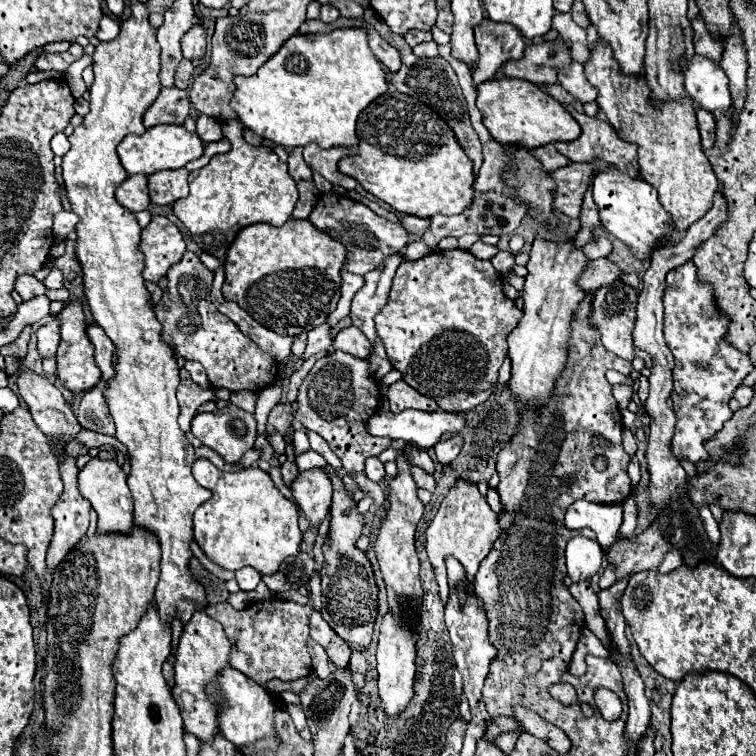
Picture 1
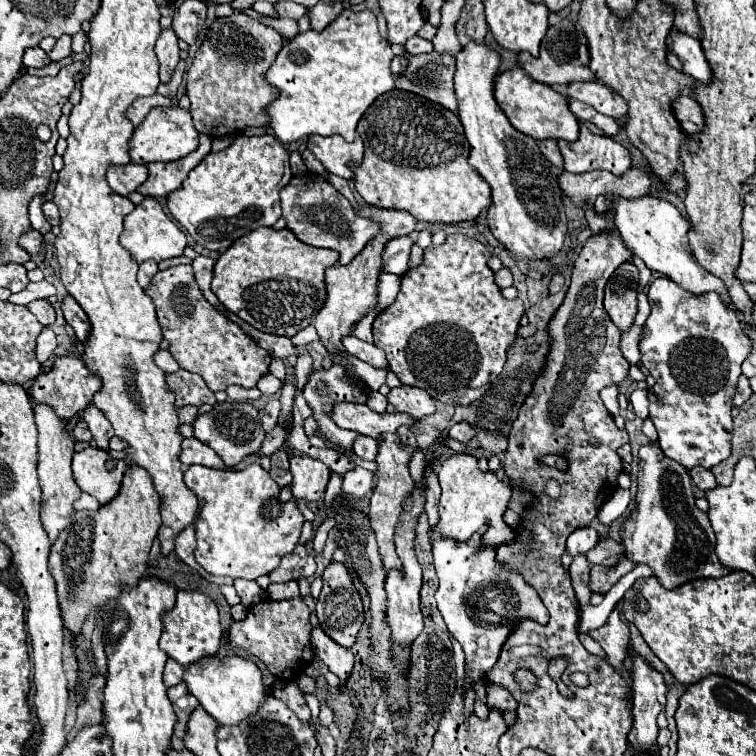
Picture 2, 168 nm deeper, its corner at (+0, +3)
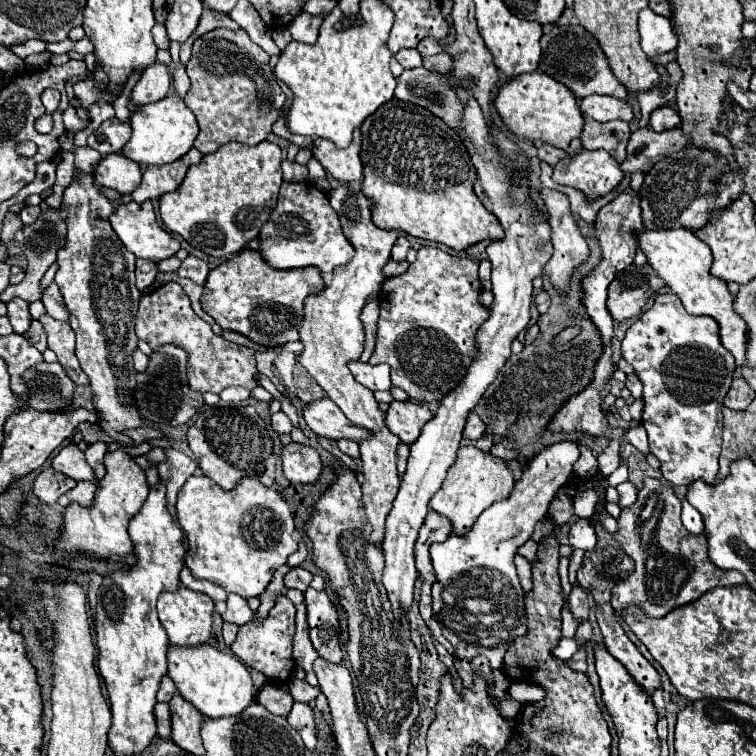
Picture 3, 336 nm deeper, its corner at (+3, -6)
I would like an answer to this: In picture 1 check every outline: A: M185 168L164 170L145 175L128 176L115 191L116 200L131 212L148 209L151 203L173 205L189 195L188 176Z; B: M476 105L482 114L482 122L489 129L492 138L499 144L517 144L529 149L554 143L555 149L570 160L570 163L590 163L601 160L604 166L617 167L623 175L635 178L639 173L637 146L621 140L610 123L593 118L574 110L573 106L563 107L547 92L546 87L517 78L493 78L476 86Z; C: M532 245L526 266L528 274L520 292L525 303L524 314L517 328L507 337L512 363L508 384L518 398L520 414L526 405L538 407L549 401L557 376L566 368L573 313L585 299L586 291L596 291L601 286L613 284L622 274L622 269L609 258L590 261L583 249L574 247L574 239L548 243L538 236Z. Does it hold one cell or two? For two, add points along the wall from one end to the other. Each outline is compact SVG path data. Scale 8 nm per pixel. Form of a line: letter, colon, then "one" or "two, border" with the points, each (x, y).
A: two, border (148, 175), (148, 198), (152, 202)
B: two, border (566, 107), (578, 124), (580, 133), (571, 141), (553, 142)
C: two, border (590, 261), (584, 266), (576, 279), (576, 283), (585, 291)

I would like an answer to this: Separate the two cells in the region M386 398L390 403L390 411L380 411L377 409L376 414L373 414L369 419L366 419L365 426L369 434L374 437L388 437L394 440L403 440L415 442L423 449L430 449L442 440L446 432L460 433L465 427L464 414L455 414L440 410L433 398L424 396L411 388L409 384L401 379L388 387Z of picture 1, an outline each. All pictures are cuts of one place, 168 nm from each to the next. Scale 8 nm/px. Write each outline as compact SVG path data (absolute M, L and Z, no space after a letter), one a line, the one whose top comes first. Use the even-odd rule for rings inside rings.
M403 379L388 387L386 398L391 406L390 411L393 411L393 413L399 413L407 409L424 412L436 412L440 410L433 398L417 392L409 384L406 384Z
M377 409L376 414L366 419L364 424L371 436L403 440L407 444L409 442L415 442L415 444L427 450L433 448L437 442L442 440L441 436L446 432L460 433L461 429L465 427L465 422L464 414L455 414L443 410L424 412L421 410L407 409L399 413L393 413L393 411L383 412Z

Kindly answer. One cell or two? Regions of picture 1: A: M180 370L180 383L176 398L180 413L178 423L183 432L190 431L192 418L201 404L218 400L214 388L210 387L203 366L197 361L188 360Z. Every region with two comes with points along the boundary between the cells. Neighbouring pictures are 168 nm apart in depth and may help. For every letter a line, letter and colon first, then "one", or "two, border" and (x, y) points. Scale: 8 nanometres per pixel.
A: two, border (185, 368), (196, 383), (202, 387), (210, 387)

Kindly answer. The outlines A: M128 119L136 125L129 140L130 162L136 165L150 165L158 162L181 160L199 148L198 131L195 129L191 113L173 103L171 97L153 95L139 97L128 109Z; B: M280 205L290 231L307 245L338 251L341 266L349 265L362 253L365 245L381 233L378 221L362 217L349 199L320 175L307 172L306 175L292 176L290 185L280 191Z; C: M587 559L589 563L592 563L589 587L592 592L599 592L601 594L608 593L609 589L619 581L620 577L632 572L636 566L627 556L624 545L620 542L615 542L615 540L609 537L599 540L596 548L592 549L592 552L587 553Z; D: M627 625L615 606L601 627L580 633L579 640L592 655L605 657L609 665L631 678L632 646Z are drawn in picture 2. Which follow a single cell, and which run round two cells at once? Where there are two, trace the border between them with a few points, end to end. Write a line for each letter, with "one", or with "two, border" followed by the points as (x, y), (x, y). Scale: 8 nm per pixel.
A: two, border (174, 106), (155, 107), (136, 126)
B: one
C: two, border (624, 552), (612, 565), (597, 563), (592, 565)
D: two, border (588, 633), (604, 650), (605, 656)

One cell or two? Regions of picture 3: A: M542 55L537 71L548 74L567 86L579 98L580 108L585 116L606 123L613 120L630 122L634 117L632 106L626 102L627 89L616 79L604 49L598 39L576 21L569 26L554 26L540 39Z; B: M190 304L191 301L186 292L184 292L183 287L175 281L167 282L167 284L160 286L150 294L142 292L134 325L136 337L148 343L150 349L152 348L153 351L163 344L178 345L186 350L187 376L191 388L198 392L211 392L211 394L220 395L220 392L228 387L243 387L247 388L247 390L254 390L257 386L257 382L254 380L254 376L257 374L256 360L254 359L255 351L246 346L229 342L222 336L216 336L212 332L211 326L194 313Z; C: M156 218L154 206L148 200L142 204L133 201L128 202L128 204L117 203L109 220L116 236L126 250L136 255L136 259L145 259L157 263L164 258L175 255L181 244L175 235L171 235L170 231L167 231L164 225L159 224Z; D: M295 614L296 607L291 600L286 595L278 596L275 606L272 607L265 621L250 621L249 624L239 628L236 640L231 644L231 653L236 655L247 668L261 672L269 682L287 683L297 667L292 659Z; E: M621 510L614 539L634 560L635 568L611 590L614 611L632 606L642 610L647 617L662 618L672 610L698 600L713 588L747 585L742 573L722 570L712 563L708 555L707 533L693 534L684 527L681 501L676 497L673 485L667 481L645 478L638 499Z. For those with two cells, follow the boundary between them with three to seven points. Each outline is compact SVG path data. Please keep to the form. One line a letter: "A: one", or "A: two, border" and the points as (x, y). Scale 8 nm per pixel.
A: two, border (579, 99), (591, 93), (598, 93), (611, 95), (625, 101)
B: one
C: one
D: one
E: one

